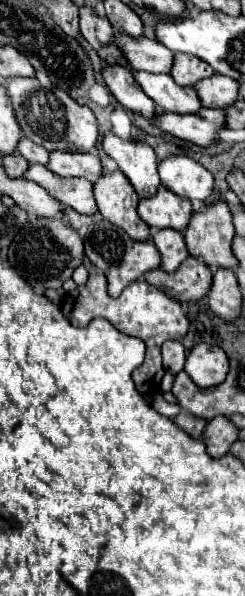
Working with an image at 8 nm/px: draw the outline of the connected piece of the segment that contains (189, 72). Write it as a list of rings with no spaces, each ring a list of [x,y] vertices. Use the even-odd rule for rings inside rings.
[[[175,55],[171,77],[181,87],[193,87],[197,81],[211,77],[215,71],[209,63],[193,57],[193,55]]]

